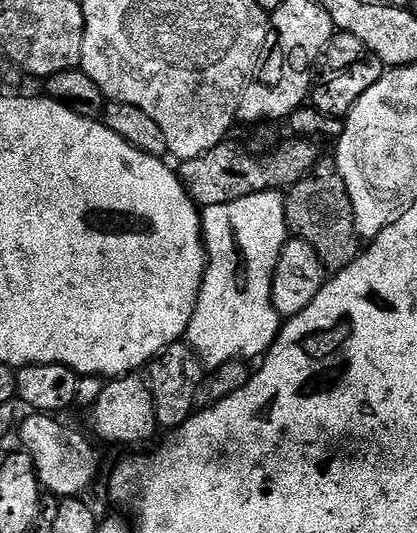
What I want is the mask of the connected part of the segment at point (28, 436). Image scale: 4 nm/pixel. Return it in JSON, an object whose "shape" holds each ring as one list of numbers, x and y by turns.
{"shape":[[32,413,25,416,18,428,18,439,23,450,35,462,41,486,53,496,75,498,95,481,100,459,91,443,78,431,60,423,55,416]]}

